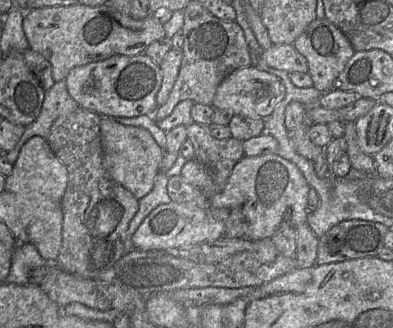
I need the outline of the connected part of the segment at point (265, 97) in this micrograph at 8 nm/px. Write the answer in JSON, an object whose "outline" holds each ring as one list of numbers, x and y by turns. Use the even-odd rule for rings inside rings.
{"outline":[[252,64,233,71,221,82,211,106,214,109,231,110,235,115,265,118,273,112,275,106,284,98,285,91,285,86,278,76]]}

